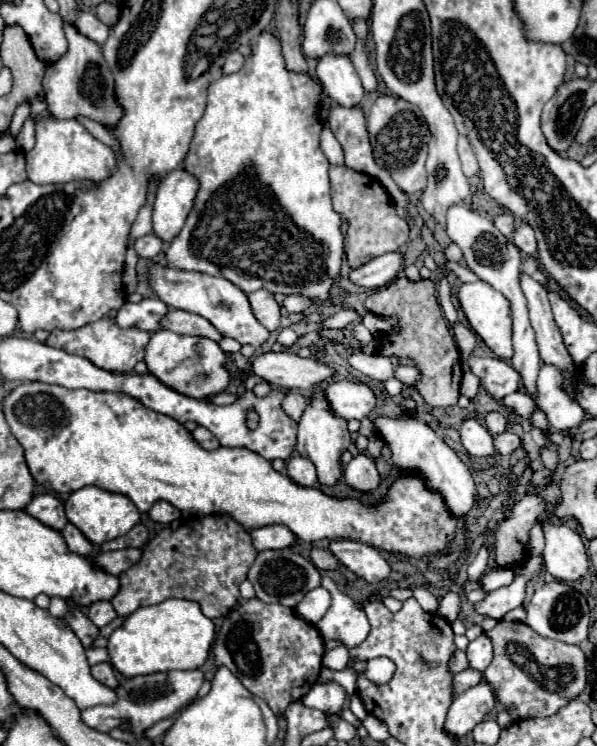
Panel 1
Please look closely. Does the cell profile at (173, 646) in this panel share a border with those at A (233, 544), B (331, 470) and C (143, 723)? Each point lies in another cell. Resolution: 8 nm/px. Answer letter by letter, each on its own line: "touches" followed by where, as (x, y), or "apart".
A: touches (175, 598)
B: apart
C: touches (160, 672)

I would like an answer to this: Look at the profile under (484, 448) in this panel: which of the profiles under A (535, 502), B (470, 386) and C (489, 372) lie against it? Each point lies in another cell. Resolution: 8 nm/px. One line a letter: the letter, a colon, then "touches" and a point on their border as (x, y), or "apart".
A: apart
B: apart
C: apart

